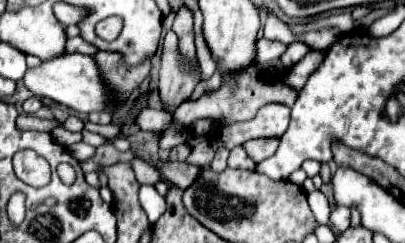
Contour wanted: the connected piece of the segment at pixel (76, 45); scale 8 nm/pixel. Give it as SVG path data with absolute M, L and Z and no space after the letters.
M71 37L67 41L67 53L87 53L87 55L95 55L99 49L95 45L91 45L89 41L85 41L83 37Z

